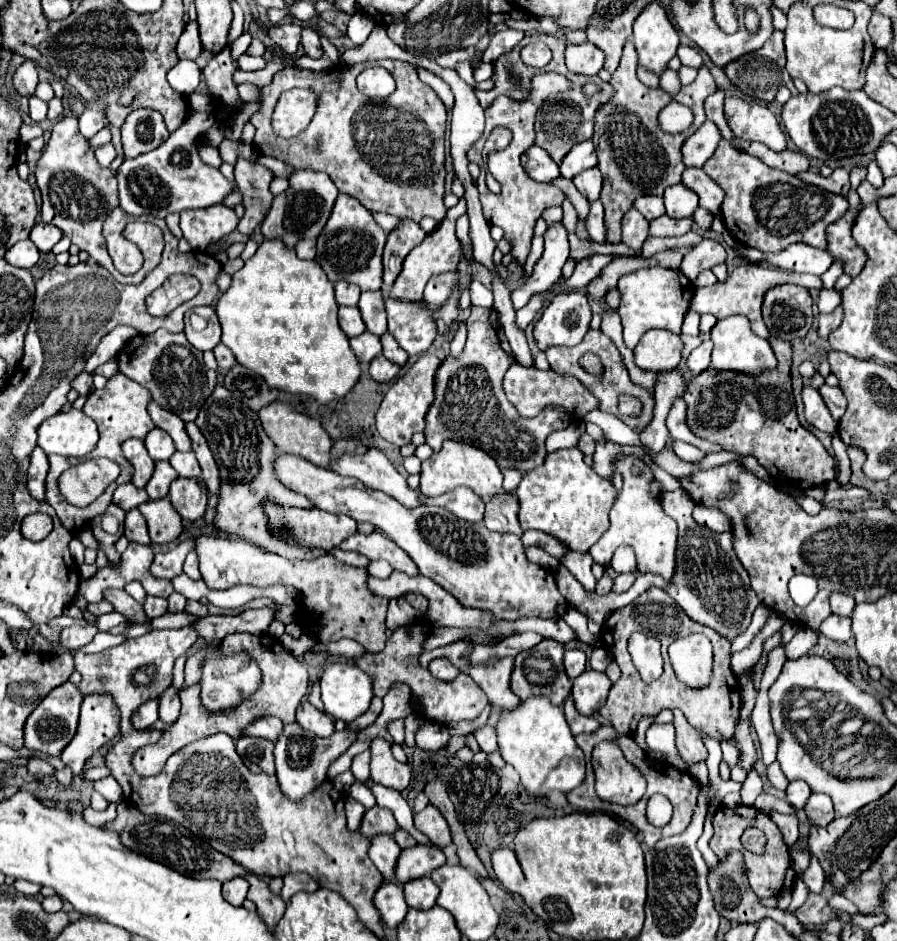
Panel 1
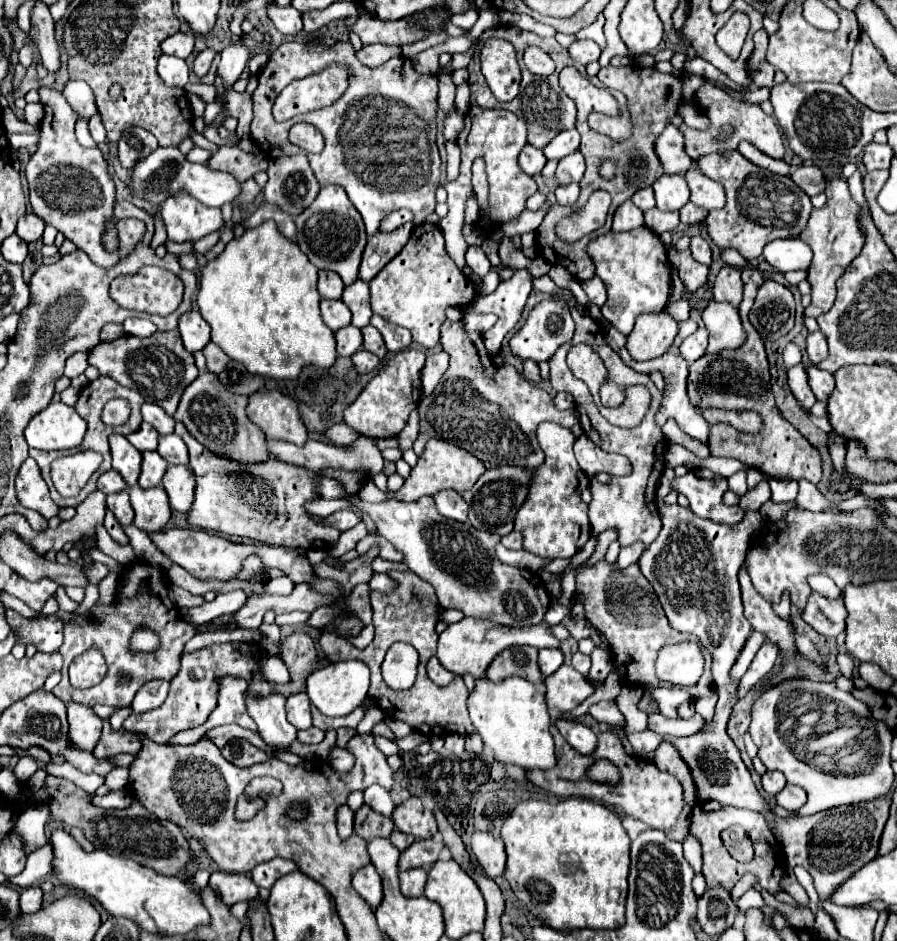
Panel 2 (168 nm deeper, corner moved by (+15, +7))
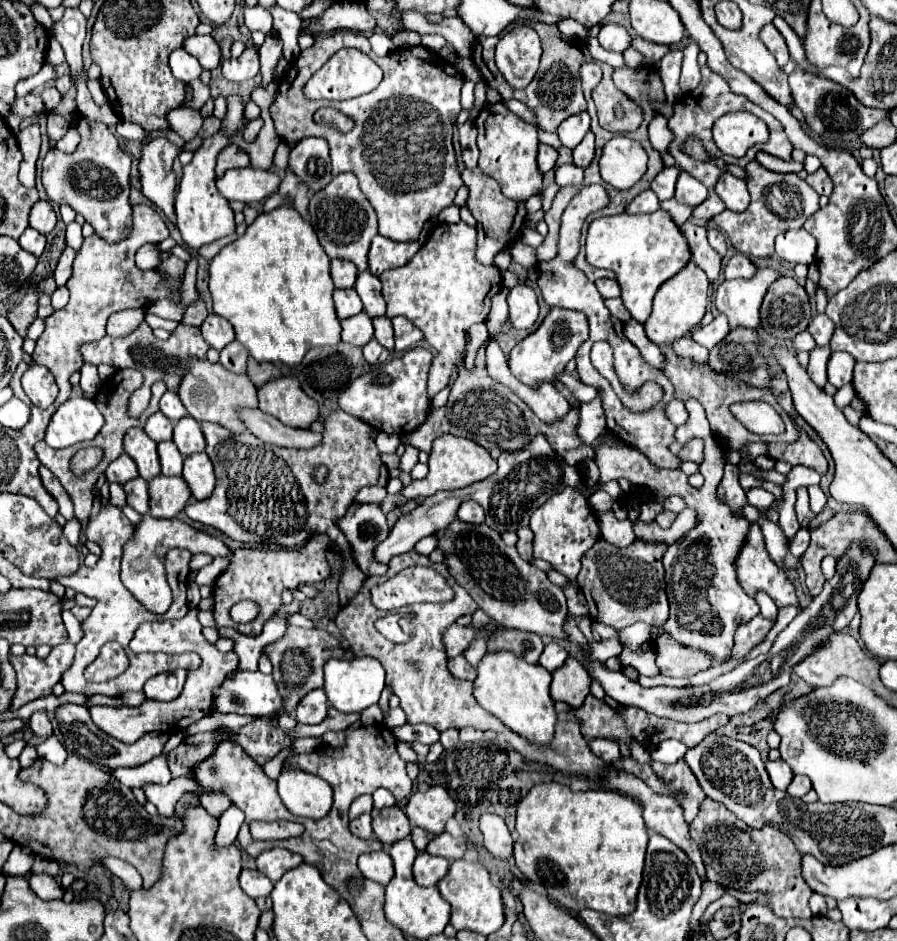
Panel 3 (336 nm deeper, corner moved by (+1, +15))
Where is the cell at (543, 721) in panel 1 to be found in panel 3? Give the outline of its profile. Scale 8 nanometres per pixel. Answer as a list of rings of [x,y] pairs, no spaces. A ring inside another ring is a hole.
[[[499,650],[499,652],[487,652],[477,664],[477,680],[473,682],[475,686],[473,696],[487,712],[497,716],[513,732],[521,734],[531,742],[547,744],[551,742],[557,722],[557,712],[549,696],[549,684],[551,684],[551,672],[547,672],[543,666],[527,664],[513,652]]]

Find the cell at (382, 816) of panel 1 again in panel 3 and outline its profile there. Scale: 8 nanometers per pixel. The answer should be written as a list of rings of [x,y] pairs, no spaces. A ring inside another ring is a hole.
[[[397,806],[383,808],[383,810],[373,808],[371,816],[373,816],[373,832],[375,832],[377,840],[385,846],[391,846],[393,842],[403,840],[411,832],[405,812]]]

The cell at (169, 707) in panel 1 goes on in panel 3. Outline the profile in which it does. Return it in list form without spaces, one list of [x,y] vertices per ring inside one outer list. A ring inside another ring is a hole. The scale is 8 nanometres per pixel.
[[[175,670],[175,672],[163,672],[159,676],[153,676],[145,682],[143,692],[151,700],[173,700],[181,694],[185,684],[187,670]]]

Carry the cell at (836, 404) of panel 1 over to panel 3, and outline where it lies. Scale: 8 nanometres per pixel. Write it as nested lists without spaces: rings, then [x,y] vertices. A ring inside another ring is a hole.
[[[833,352],[829,358],[829,382],[837,388],[841,388],[843,384],[853,380],[853,366],[855,366],[855,358],[849,356],[847,352]]]

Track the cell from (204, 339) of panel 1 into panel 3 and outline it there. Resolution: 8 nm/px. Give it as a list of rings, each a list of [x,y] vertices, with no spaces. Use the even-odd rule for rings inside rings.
[[[217,314],[207,316],[207,320],[201,326],[201,332],[203,332],[205,340],[209,342],[209,346],[213,346],[215,350],[223,350],[229,342],[235,340],[233,326],[225,318],[221,318]]]

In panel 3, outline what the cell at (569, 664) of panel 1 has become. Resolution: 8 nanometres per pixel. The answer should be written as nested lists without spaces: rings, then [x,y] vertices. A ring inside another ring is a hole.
[[[549,642],[549,644],[545,646],[545,650],[543,650],[543,654],[539,656],[539,664],[541,664],[545,670],[553,672],[553,670],[557,670],[567,658],[569,658],[569,654],[565,652],[565,648],[563,648],[561,644]]]

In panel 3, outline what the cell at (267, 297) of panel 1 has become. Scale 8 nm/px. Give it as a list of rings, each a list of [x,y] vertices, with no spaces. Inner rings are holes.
[[[283,206],[283,208],[275,208],[271,212],[263,212],[255,218],[253,224],[247,226],[247,232],[237,238],[233,244],[225,246],[213,260],[211,260],[211,270],[209,270],[209,290],[211,290],[211,296],[213,296],[213,312],[217,316],[223,316],[227,318],[233,328],[235,328],[235,334],[237,334],[237,340],[249,350],[249,354],[259,360],[259,362],[271,362],[271,364],[277,364],[277,362],[283,362],[287,366],[297,366],[301,364],[303,356],[307,354],[307,350],[311,346],[331,346],[331,344],[337,344],[341,340],[341,324],[335,316],[335,308],[333,308],[333,284],[331,284],[331,274],[329,274],[329,258],[325,256],[317,236],[315,236],[315,230],[311,228],[309,220],[301,218],[301,214],[293,208],[293,206]]]

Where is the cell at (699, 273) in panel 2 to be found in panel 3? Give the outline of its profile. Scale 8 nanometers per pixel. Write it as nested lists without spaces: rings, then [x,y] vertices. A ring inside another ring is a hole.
[[[687,220],[681,226],[681,232],[687,236],[689,248],[693,252],[693,262],[707,274],[707,278],[713,282],[717,280],[719,272],[721,272],[721,256],[709,246],[707,242],[707,234],[703,226],[693,224],[691,220]]]

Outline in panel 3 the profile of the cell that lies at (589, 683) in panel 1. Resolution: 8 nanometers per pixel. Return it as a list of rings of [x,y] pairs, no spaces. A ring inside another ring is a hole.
[[[567,658],[561,668],[553,672],[553,682],[551,682],[551,698],[557,702],[565,702],[573,708],[579,708],[589,694],[589,674],[585,666],[575,660]]]

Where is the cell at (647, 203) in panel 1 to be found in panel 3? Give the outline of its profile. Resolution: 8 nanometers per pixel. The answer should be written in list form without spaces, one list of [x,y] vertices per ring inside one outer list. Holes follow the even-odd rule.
[[[669,166],[669,168],[663,168],[655,180],[651,182],[651,190],[657,194],[659,200],[669,200],[673,198],[673,192],[675,192],[675,182],[677,182],[677,176],[679,176],[679,168],[675,166]]]

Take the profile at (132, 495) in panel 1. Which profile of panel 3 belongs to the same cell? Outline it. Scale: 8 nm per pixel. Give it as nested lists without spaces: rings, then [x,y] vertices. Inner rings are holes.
[[[121,454],[117,460],[113,460],[113,462],[107,466],[105,474],[107,474],[109,484],[111,484],[111,482],[125,484],[127,480],[137,478],[137,466],[135,466],[135,462],[133,462],[127,454]]]

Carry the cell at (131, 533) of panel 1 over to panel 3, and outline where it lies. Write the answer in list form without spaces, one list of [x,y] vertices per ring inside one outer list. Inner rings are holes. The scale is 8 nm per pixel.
[[[133,478],[125,484],[125,494],[127,494],[127,504],[131,504],[133,510],[139,514],[149,512],[149,494],[147,494],[147,480],[143,478]]]

